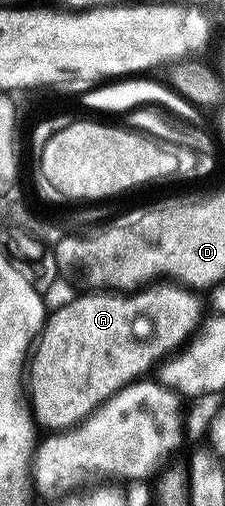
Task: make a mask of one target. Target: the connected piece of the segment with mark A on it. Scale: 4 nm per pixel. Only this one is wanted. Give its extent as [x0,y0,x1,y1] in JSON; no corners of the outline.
[26,281,201,429]

